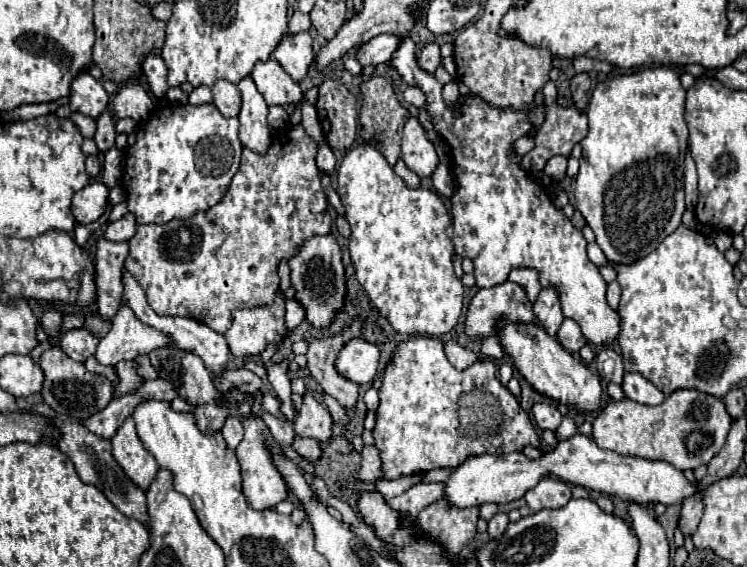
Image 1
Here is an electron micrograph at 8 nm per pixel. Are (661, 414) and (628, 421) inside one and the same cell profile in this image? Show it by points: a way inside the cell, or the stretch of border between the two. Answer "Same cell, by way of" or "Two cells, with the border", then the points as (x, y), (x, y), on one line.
Same cell, by way of (644, 418)

